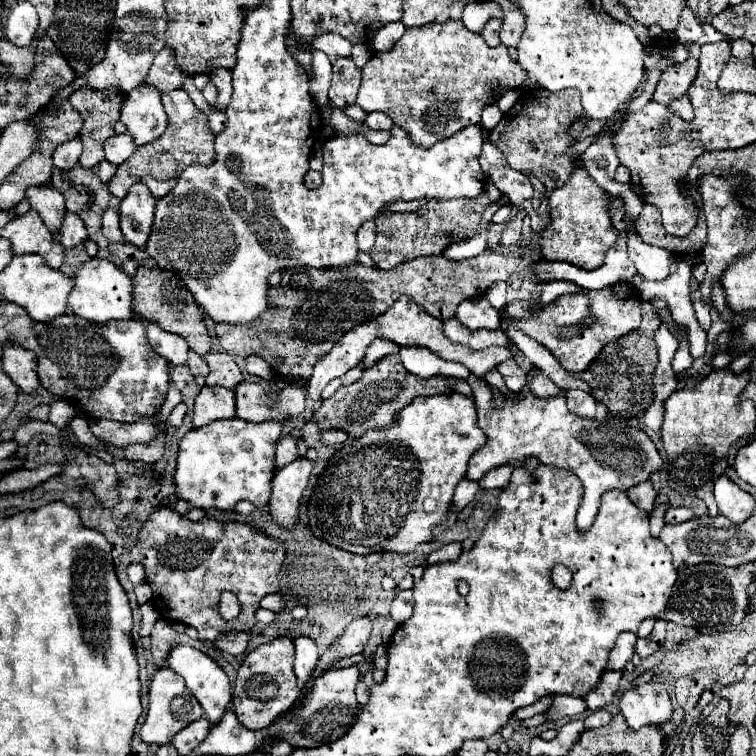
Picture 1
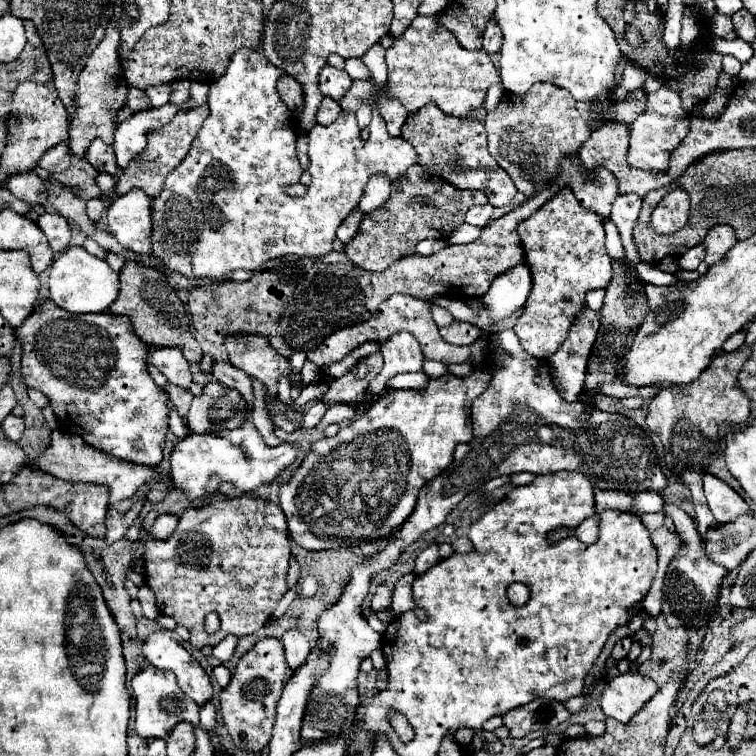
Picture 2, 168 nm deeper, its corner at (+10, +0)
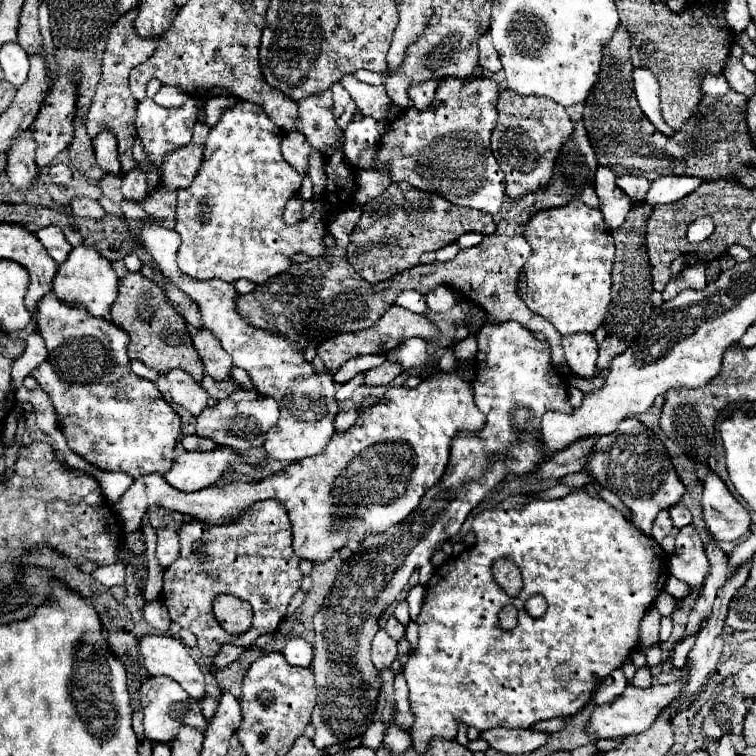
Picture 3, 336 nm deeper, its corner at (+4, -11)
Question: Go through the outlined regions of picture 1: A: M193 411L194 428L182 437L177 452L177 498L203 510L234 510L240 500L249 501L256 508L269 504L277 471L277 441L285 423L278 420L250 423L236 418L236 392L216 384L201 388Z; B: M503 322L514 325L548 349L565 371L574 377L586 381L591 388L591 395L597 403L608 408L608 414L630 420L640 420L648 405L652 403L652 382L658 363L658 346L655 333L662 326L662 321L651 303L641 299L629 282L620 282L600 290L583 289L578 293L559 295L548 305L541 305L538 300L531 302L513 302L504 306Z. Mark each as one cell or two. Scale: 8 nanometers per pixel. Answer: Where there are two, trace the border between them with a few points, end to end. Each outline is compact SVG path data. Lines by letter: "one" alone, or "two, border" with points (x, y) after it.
A: two, border (235, 418), (211, 420), (207, 424), (194, 428)
B: two, border (641, 299), (639, 301), (640, 324), (622, 336), (610, 340), (587, 367), (573, 374)

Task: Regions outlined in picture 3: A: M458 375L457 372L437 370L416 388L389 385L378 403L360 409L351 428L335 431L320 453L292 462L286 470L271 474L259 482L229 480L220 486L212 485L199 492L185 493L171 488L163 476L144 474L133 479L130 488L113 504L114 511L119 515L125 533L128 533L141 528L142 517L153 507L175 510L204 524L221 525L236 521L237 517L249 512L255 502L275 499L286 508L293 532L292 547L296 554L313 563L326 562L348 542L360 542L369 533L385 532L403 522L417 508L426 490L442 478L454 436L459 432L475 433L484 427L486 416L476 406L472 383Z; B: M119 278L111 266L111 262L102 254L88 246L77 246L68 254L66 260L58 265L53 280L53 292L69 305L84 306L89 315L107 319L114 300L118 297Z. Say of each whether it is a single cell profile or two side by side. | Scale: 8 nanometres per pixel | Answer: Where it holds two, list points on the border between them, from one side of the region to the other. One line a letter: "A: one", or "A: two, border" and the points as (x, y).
A: one
B: one

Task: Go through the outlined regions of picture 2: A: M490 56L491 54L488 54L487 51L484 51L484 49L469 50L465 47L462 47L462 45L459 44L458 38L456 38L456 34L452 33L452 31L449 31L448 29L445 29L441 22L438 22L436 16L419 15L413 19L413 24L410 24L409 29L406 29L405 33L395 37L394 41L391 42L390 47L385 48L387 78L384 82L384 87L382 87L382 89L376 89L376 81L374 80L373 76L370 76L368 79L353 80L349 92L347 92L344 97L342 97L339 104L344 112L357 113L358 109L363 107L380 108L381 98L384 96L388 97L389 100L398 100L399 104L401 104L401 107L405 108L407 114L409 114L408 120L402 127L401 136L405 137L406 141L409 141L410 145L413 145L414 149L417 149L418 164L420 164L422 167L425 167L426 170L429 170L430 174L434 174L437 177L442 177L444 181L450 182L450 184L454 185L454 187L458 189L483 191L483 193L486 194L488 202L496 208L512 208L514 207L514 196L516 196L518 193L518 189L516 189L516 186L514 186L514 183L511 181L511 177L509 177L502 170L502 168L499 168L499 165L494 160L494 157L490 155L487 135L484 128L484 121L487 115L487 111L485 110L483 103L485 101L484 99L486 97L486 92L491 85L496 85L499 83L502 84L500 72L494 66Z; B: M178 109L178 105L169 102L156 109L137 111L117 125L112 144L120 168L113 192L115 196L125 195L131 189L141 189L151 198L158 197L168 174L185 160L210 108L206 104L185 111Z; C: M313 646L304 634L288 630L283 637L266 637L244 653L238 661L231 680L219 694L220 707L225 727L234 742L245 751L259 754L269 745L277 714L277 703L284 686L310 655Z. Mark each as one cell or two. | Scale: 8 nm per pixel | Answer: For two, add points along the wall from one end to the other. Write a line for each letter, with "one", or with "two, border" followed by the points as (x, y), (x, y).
A: two, border (482, 106), (468, 116), (458, 117), (429, 103), (409, 115)
B: two, border (178, 112), (162, 126), (152, 130), (146, 136), (144, 148), (120, 170)
C: two, border (281, 638), (285, 661), (293, 670)

